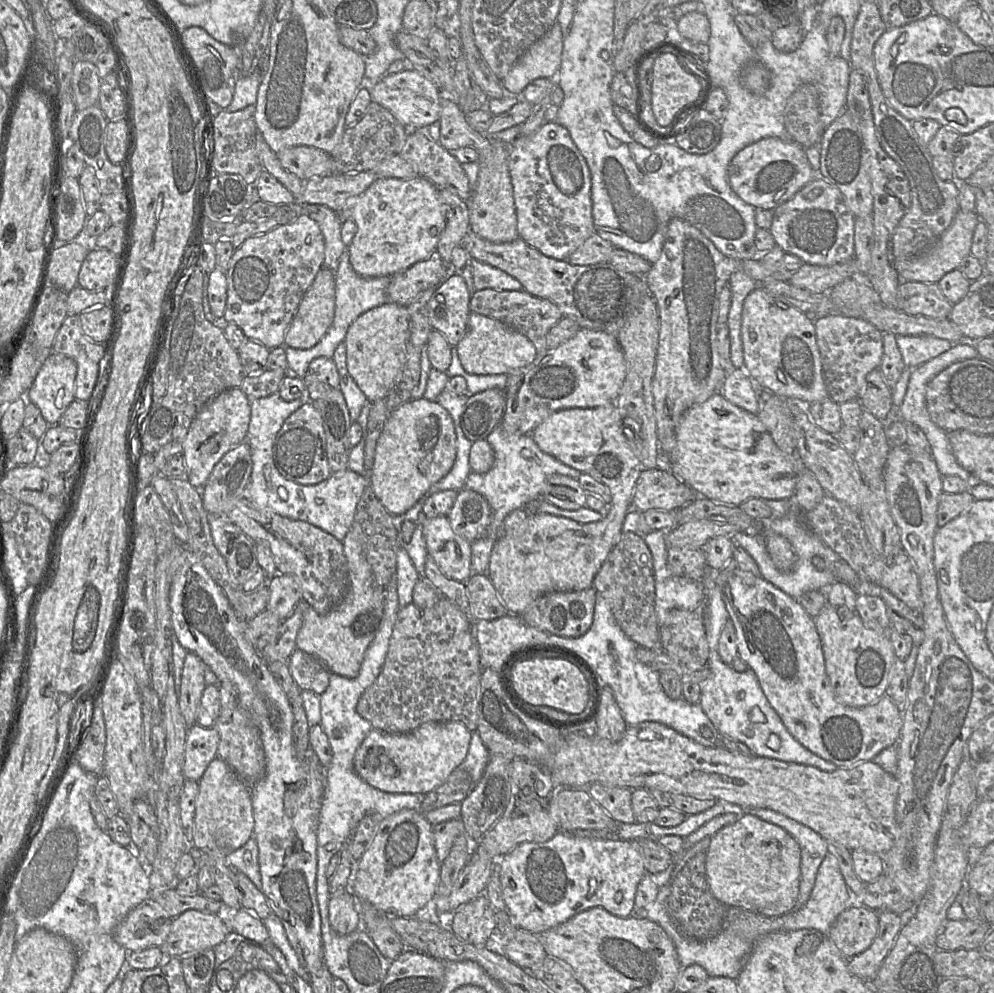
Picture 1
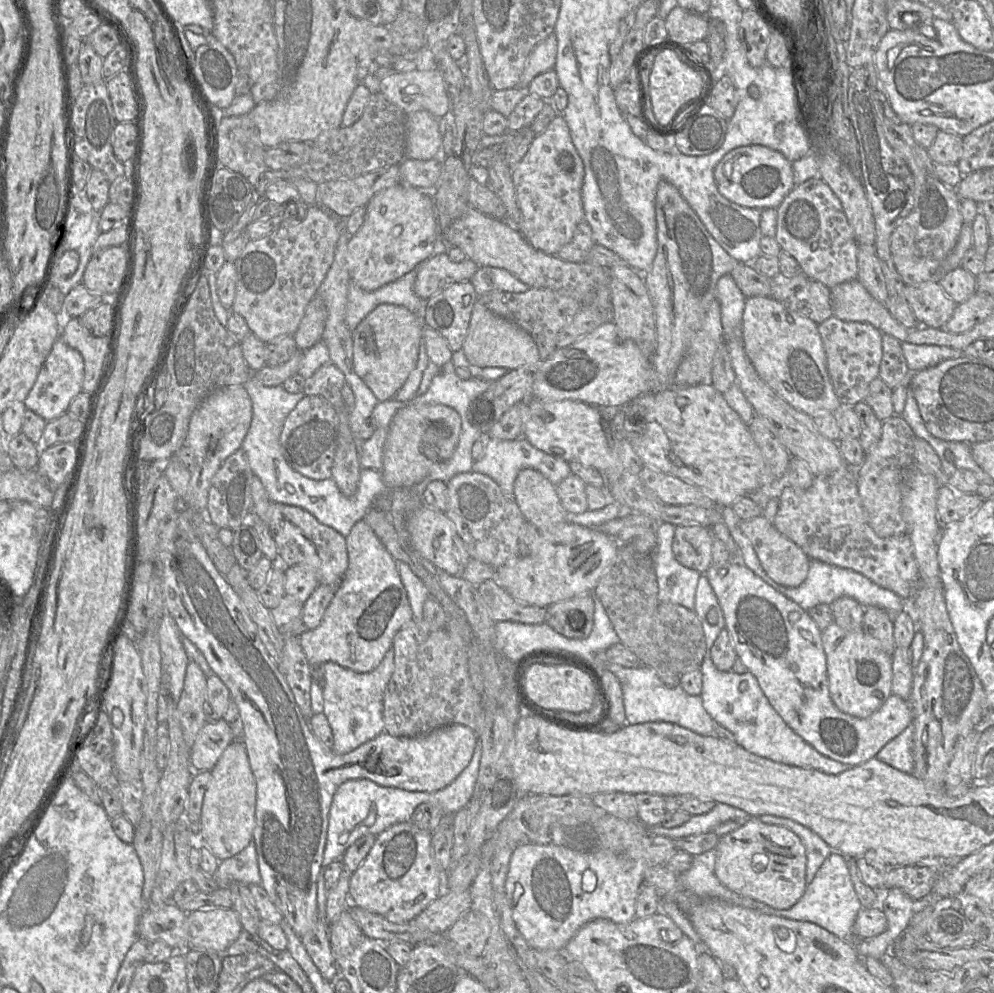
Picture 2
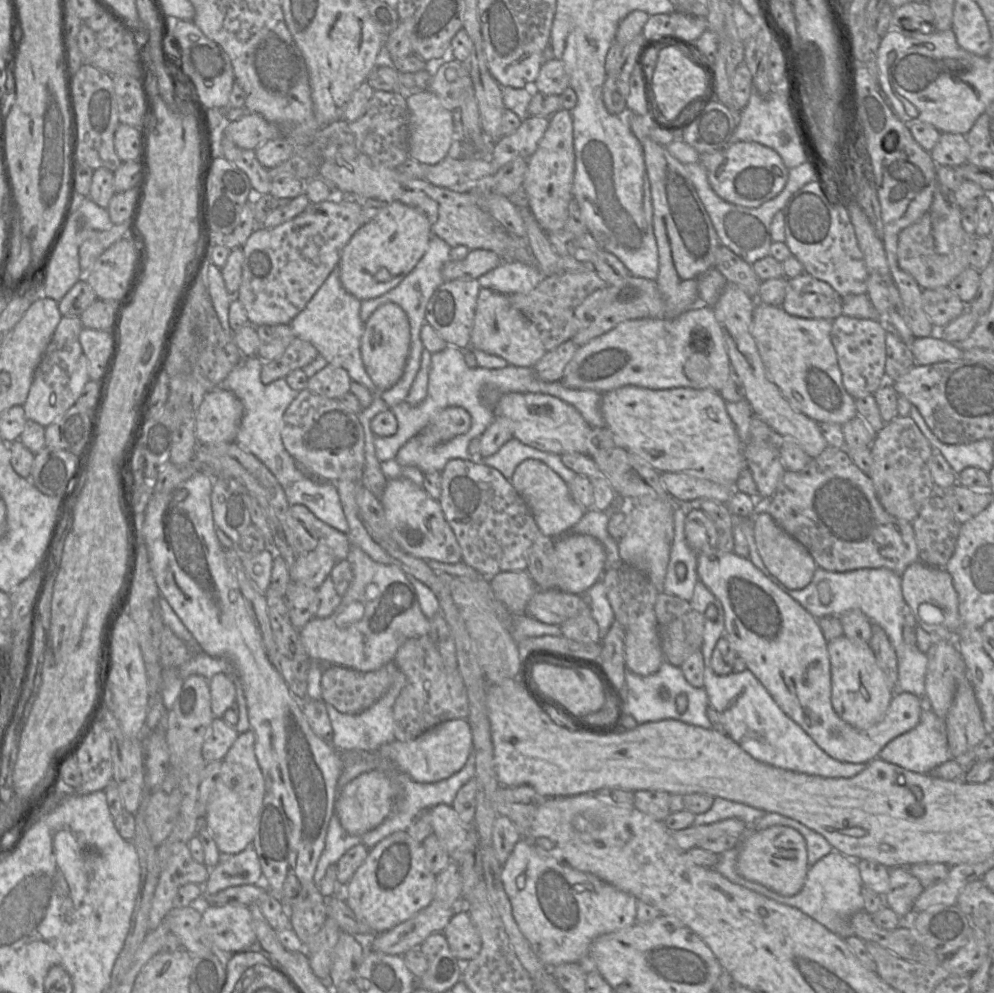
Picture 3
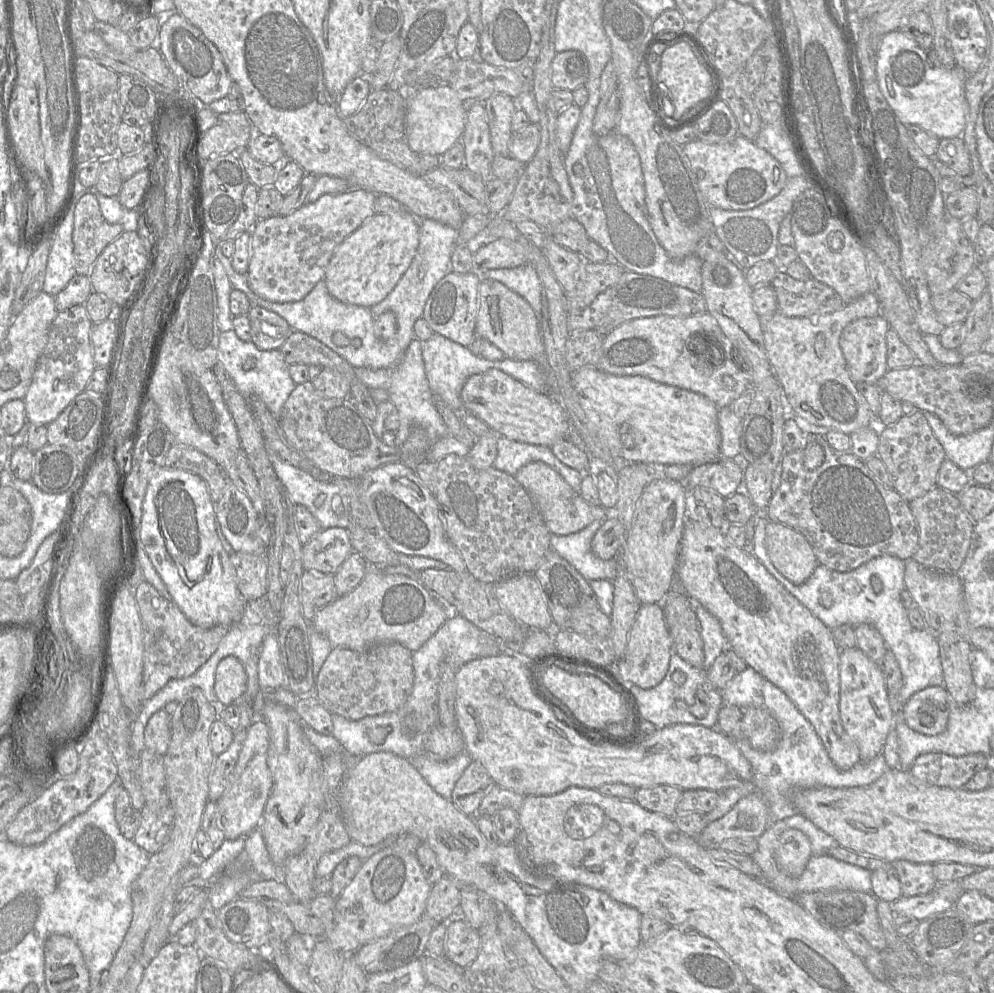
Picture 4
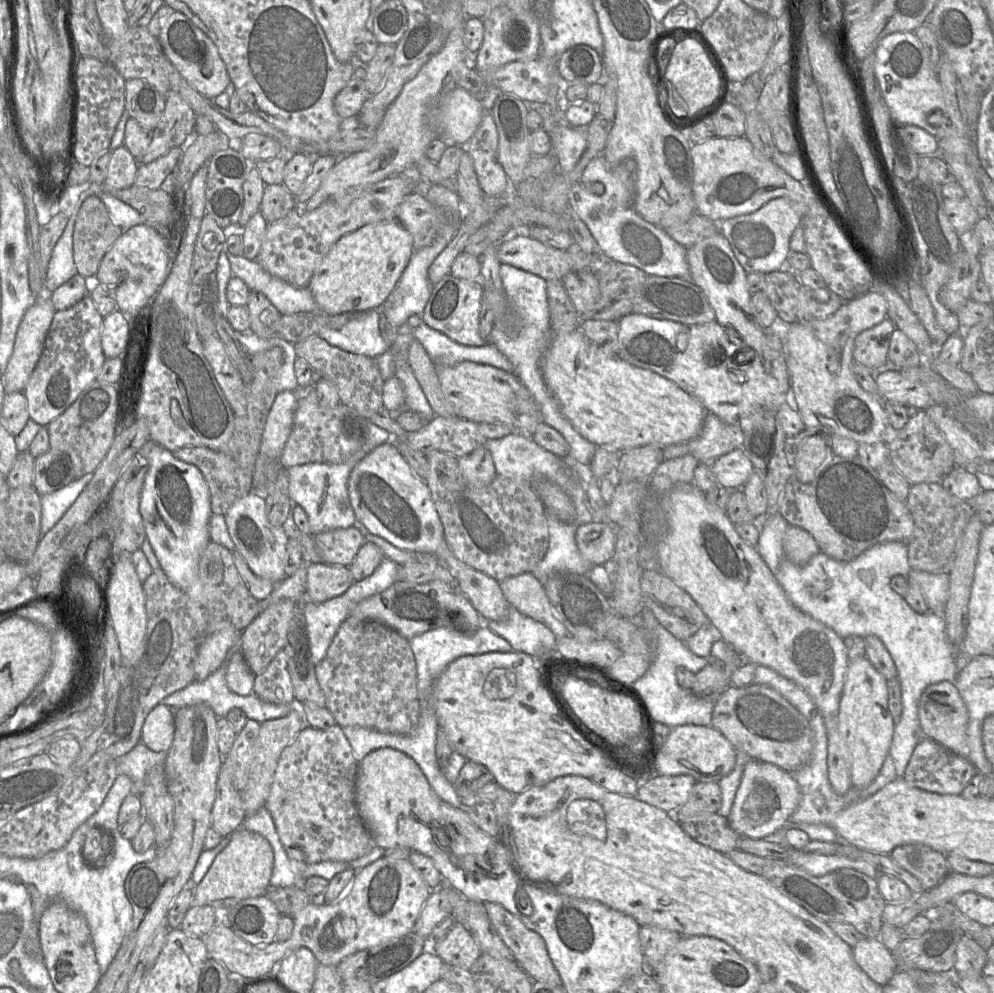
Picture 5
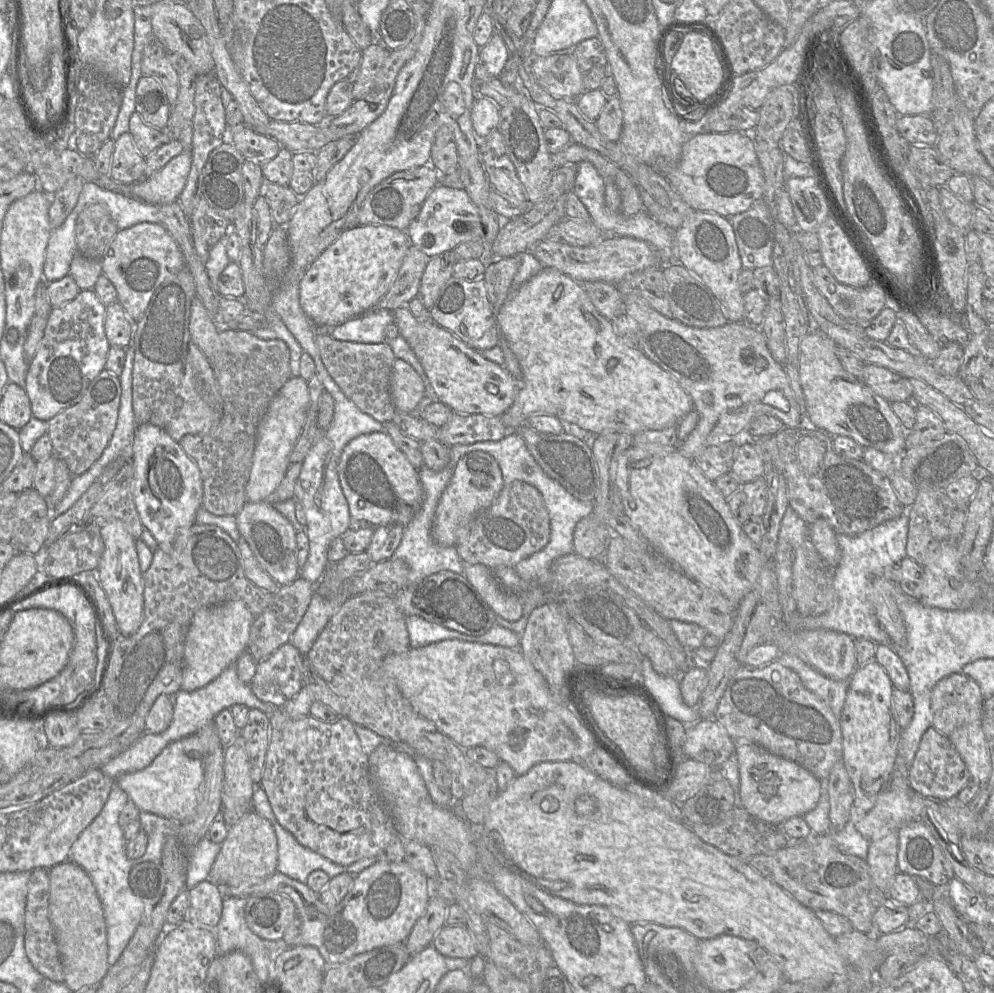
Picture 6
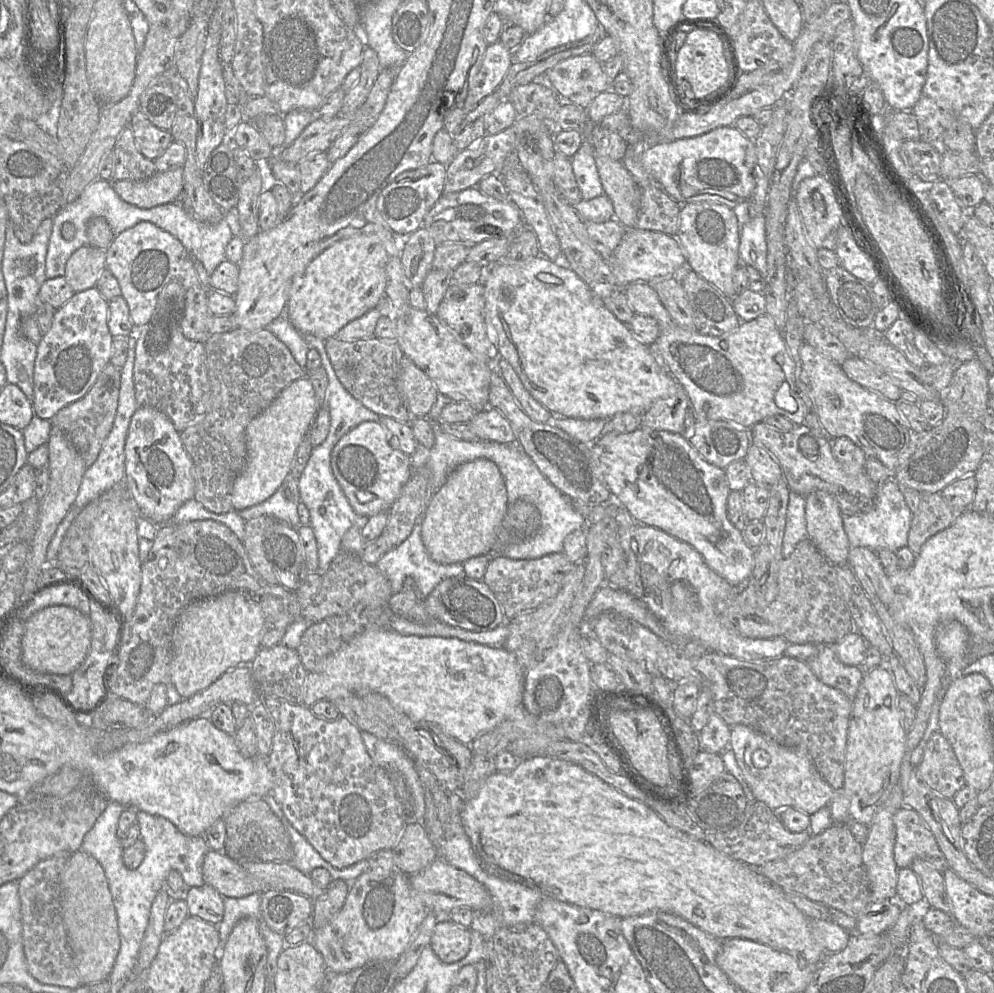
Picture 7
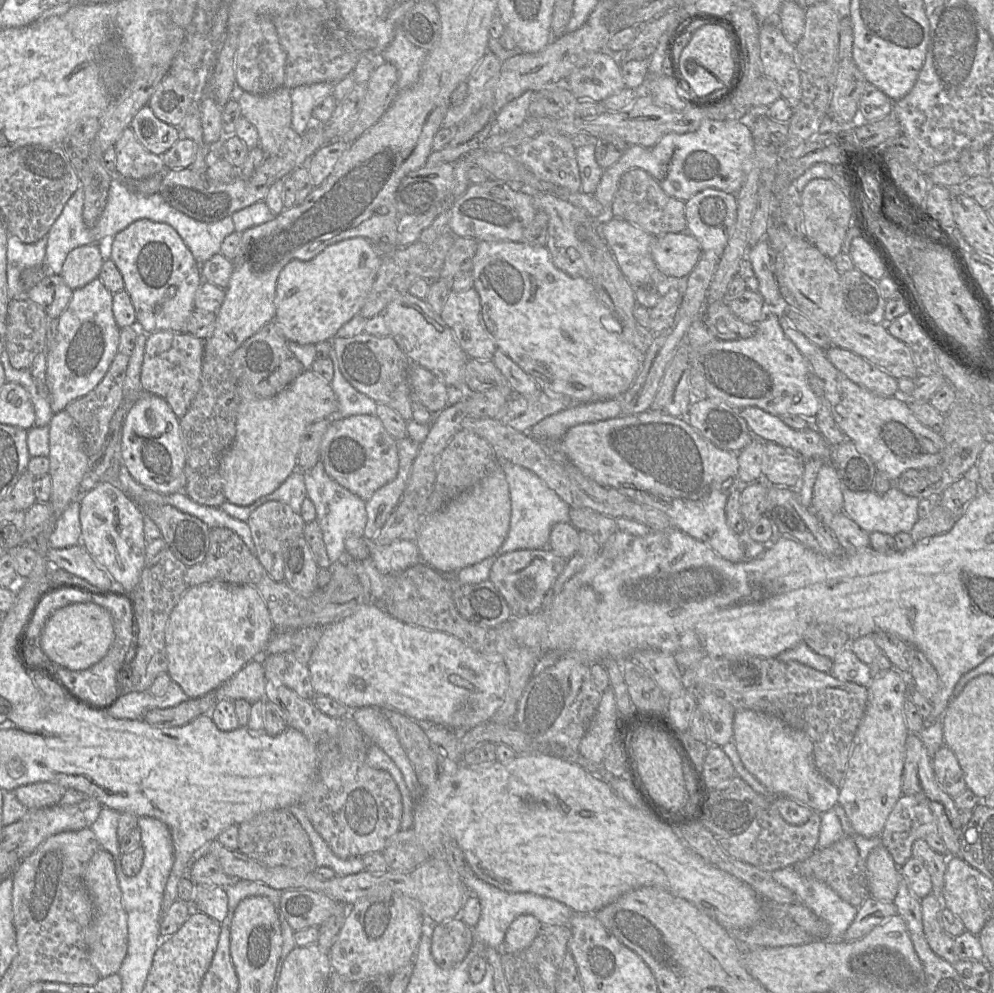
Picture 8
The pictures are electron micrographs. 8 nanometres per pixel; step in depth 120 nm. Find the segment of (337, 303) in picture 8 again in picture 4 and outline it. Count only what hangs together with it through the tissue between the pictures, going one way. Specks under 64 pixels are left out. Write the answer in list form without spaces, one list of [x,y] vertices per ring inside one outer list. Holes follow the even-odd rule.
[[[408,210],[373,215],[334,251],[324,277],[329,293],[340,302],[365,308],[380,303],[409,268],[419,236],[420,221]]]

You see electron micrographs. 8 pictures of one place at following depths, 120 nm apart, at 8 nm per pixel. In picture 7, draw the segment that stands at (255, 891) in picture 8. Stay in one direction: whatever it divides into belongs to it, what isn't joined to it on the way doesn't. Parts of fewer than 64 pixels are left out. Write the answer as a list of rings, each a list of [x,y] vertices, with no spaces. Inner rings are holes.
[[[252,893],[242,898],[223,897],[224,915],[217,925],[219,939],[224,946],[235,925],[246,917],[260,919],[262,893]]]

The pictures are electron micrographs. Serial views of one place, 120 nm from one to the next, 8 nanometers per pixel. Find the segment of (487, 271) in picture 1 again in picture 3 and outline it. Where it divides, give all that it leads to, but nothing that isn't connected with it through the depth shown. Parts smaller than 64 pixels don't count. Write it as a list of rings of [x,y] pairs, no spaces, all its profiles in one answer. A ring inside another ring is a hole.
[[[503,261],[498,267],[478,278],[481,288],[511,295],[527,294],[534,290],[544,278],[537,265],[516,261]]]

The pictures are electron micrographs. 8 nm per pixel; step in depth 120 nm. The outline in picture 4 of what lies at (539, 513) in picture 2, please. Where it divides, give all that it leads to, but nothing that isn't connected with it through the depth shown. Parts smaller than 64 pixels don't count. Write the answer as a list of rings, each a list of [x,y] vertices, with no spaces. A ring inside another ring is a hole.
[[[535,461],[524,465],[514,478],[533,499],[551,534],[569,535],[580,531],[595,520],[604,521],[609,516],[615,516],[614,510],[588,504],[579,492],[574,491],[559,473],[544,462]]]

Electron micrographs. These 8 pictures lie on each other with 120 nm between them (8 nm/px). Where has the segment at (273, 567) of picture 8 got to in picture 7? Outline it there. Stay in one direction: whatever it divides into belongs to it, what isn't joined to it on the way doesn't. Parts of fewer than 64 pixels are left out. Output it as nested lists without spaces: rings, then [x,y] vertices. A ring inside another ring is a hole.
[[[260,516],[245,522],[244,548],[248,557],[263,580],[271,585],[280,584],[264,549],[264,534],[273,521],[279,521],[269,516]]]

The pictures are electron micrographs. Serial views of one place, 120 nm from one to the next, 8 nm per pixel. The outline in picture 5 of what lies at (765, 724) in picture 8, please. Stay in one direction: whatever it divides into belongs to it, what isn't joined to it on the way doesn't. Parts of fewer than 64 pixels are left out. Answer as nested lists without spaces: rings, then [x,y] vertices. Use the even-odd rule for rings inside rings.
[[[749,760],[744,767],[730,814],[730,827],[741,837],[765,838],[783,832],[800,801],[800,788],[792,773],[772,763]]]

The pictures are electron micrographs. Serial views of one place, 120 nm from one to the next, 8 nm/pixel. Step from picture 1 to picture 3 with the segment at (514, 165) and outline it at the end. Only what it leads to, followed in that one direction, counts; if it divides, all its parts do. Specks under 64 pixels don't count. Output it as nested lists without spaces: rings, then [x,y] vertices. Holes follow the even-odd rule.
[[[561,108],[550,117],[536,151],[528,158],[521,188],[529,209],[546,234],[562,229],[568,219],[569,204],[574,198],[574,174],[573,120],[571,112]]]

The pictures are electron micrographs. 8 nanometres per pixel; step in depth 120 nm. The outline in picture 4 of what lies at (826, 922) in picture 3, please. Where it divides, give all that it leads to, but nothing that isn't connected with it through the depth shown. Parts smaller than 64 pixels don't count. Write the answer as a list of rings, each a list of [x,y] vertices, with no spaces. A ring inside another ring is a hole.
[[[828,854],[812,855],[803,874],[797,878],[789,877],[777,891],[795,897],[803,892],[825,889],[872,893],[871,871]]]

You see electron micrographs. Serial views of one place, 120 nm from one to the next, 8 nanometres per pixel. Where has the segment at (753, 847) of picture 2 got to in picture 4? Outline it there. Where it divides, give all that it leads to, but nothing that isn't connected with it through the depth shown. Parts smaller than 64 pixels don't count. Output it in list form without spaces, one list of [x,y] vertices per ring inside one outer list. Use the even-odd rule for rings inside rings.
[[[790,828],[779,836],[776,862],[789,876],[801,876],[811,856],[810,840],[801,830]]]

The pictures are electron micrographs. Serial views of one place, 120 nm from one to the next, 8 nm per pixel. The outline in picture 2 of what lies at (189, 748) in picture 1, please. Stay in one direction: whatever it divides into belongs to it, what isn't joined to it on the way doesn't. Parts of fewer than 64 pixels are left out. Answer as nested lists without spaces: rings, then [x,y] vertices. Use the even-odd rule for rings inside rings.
[[[220,719],[207,722],[190,748],[190,765],[194,772],[211,771],[218,759],[234,741],[230,725]]]

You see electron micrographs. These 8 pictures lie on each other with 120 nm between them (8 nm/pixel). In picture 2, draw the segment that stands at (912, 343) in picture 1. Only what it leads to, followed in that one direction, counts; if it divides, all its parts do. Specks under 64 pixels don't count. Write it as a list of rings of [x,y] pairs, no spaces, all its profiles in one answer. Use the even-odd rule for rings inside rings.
[[[902,342],[901,347],[910,374],[935,366],[946,359],[957,358],[962,354],[962,351],[947,346]]]

